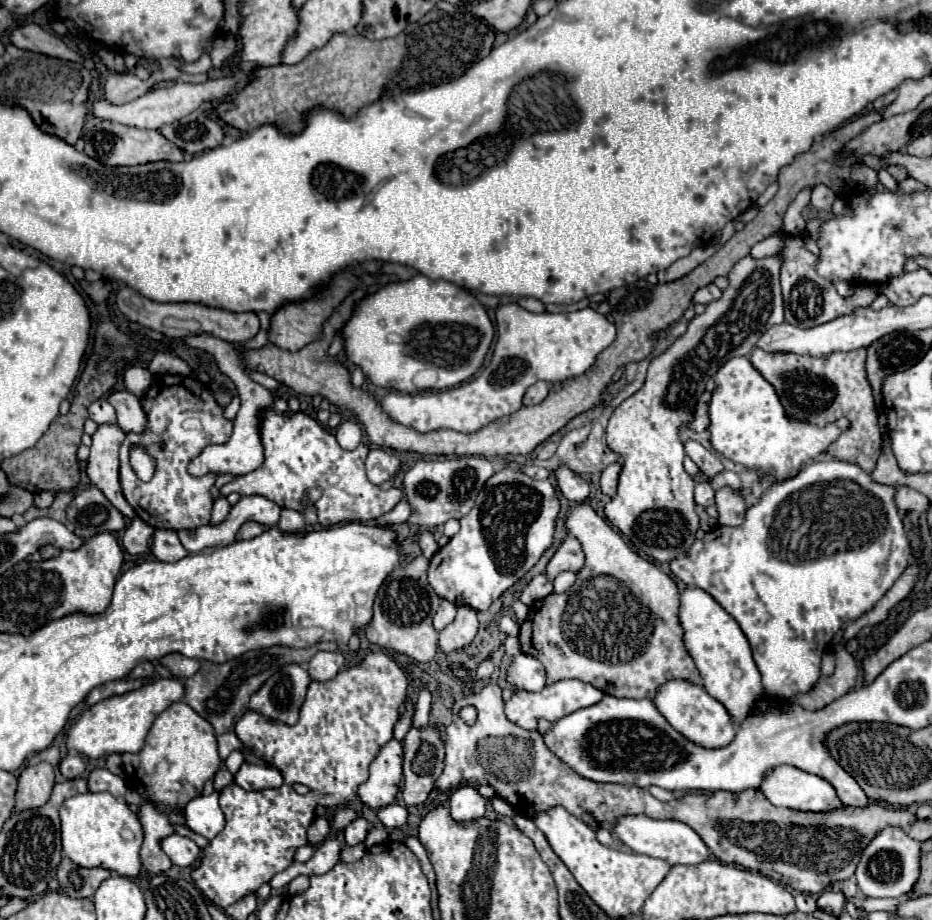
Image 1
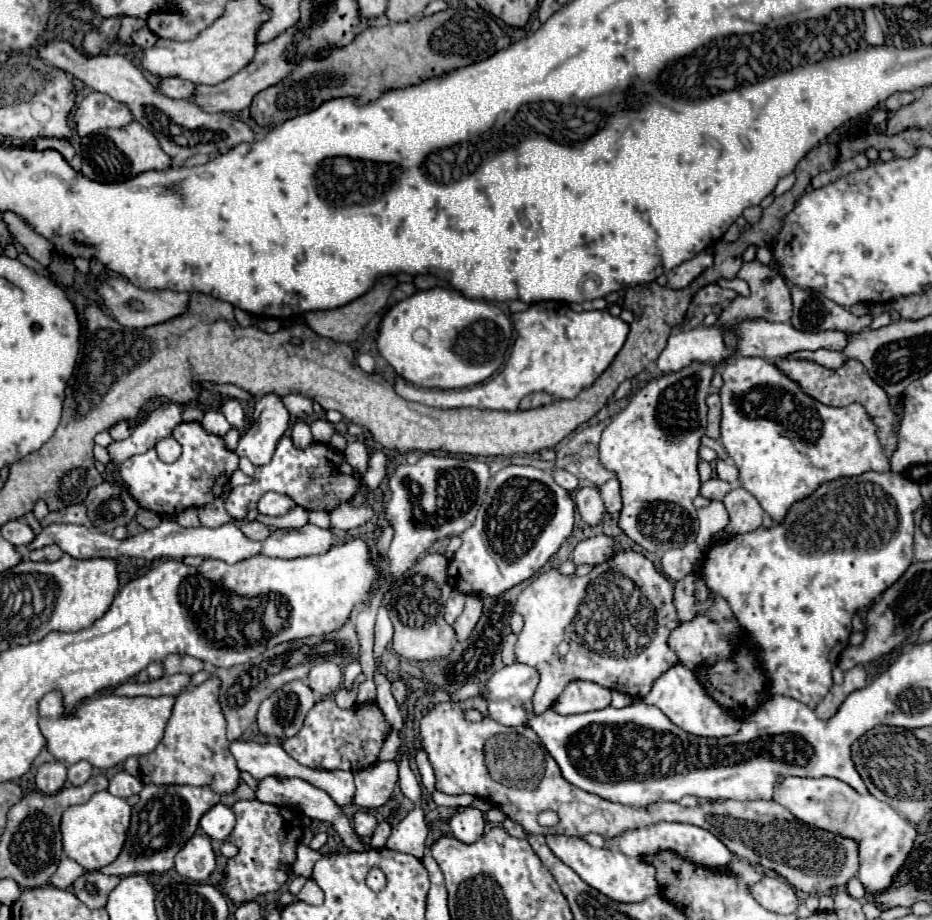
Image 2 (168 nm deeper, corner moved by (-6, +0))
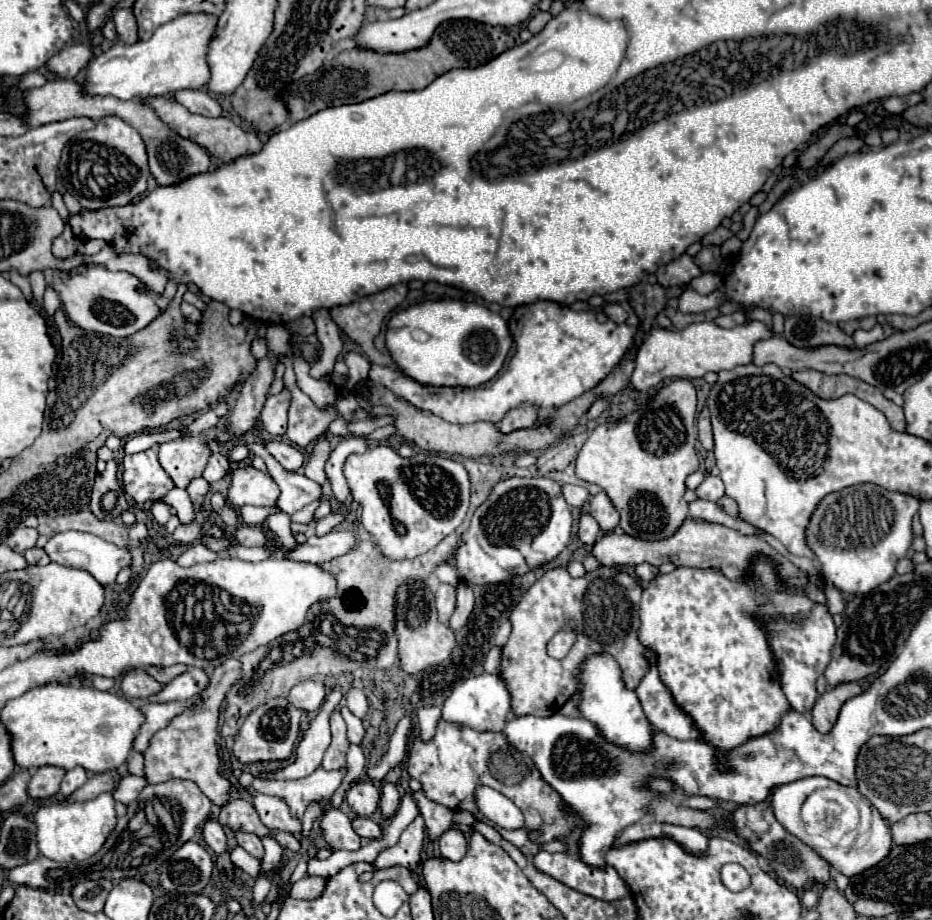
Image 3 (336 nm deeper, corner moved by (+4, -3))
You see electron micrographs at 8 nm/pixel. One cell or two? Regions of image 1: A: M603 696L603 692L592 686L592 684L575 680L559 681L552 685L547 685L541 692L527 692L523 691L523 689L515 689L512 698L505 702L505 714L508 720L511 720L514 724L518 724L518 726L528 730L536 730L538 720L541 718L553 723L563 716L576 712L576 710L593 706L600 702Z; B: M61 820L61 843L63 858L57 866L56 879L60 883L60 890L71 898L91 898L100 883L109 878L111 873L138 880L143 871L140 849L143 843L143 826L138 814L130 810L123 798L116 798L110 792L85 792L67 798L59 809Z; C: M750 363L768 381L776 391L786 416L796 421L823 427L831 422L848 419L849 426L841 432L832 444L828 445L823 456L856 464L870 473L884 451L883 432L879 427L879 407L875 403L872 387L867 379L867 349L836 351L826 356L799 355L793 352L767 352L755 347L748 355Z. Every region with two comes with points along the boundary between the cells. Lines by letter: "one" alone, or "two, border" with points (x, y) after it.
A: one
B: two, border (63, 855), (67, 855), (77, 865), (83, 867), (105, 867), (111, 872)
C: one

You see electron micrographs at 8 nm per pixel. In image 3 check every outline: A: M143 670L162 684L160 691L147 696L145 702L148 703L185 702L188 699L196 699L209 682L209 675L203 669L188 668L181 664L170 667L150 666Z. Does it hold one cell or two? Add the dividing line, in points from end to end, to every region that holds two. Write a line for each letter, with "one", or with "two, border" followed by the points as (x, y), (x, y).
A: two, border (189, 669), (175, 677), (162, 685)

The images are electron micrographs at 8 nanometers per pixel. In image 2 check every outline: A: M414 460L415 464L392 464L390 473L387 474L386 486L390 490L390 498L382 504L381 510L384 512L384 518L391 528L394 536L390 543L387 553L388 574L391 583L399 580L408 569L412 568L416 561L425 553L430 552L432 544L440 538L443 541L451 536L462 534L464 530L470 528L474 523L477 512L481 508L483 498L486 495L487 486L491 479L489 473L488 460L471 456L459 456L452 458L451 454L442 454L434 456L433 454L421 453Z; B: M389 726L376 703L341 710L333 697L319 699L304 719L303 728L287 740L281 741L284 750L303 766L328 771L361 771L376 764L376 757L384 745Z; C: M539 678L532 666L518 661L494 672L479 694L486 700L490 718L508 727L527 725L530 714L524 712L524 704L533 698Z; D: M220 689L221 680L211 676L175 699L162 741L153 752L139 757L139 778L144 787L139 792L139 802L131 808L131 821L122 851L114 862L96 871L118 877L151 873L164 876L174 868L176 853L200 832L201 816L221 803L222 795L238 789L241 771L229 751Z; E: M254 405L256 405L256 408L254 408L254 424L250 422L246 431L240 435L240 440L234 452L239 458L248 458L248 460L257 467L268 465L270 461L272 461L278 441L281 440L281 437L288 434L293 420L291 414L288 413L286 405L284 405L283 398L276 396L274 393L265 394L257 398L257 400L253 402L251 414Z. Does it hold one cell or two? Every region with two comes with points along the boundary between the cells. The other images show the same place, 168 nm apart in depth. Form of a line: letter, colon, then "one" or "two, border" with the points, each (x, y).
A: one
B: one
C: one
D: two, border (144, 785), (147, 783), (207, 785), (220, 797)
E: one

